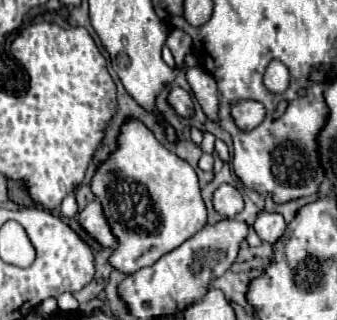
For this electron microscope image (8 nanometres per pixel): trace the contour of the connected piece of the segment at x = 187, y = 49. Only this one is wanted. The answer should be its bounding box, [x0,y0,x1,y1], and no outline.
[167,30,193,66]

